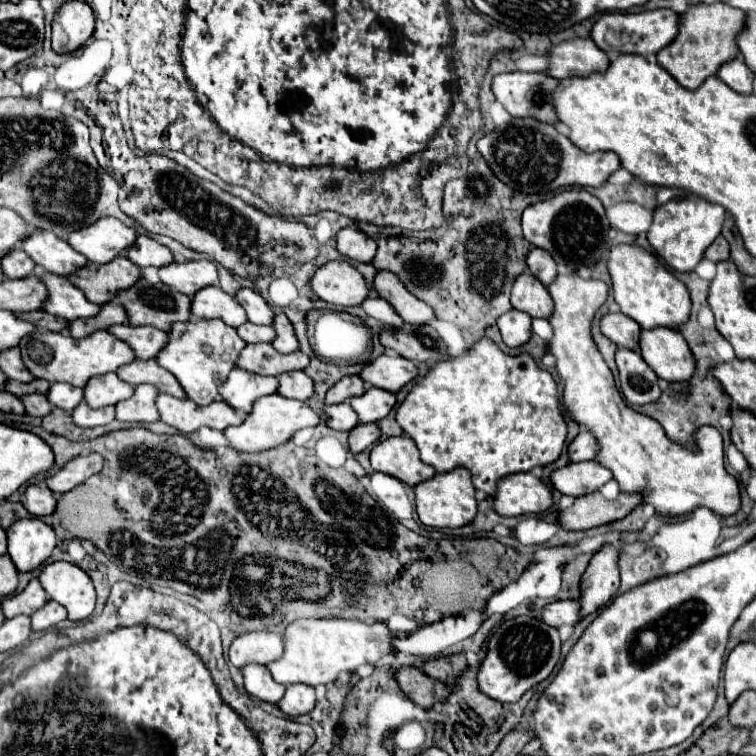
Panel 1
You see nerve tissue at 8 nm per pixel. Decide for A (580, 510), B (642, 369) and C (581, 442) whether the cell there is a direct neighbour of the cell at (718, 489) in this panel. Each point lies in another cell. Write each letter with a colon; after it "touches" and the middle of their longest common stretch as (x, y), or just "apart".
A: touches (634, 493)
B: touches (625, 398)
C: touches (594, 438)

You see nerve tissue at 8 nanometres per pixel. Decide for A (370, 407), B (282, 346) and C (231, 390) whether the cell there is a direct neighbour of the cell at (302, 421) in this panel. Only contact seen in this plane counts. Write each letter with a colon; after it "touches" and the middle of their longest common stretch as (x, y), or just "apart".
A: apart
B: apart
C: touches (255, 400)

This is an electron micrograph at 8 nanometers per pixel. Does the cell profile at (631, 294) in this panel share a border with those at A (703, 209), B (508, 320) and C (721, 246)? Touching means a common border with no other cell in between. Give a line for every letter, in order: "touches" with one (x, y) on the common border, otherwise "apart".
A: touches (661, 260)
B: apart
C: apart

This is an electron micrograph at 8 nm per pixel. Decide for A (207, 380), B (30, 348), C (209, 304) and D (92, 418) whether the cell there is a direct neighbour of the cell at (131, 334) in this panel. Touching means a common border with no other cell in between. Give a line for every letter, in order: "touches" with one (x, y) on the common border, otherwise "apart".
A: touches (164, 345)
B: touches (123, 341)
C: apart
D: apart

